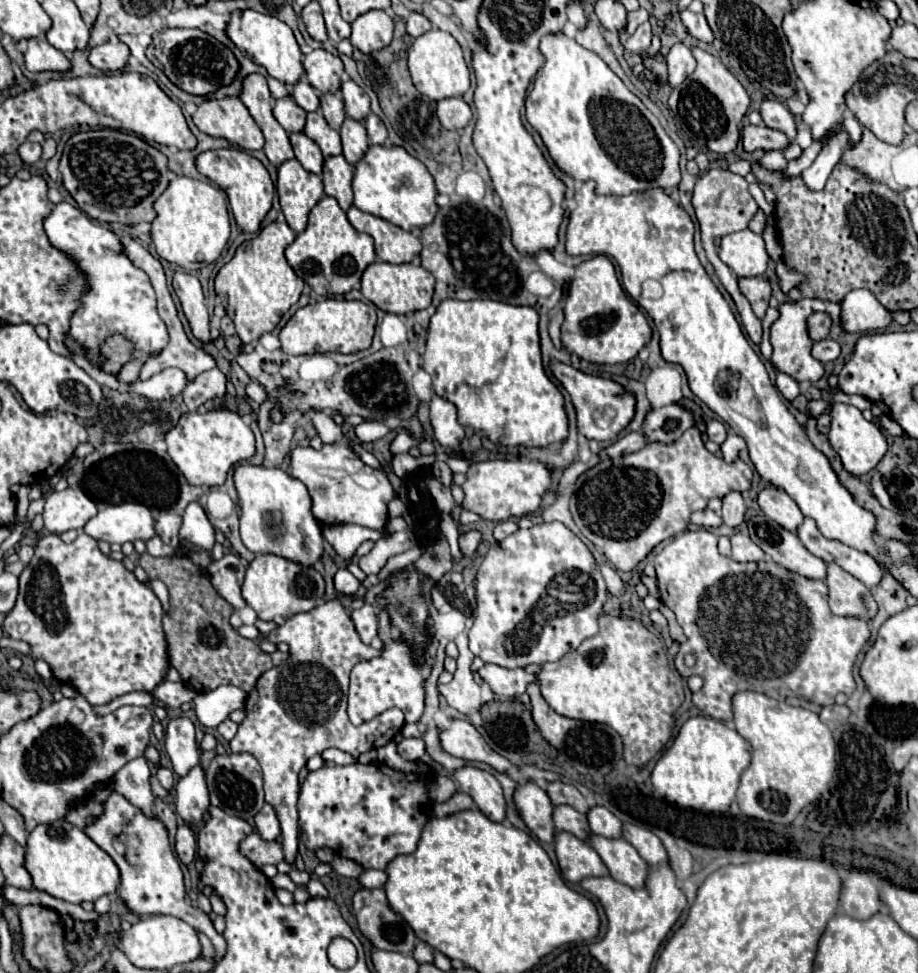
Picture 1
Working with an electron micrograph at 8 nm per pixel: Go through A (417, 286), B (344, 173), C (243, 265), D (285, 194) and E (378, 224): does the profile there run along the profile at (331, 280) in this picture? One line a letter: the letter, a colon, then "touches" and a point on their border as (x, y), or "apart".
A: touches (364, 272)
B: touches (336, 201)
C: touches (290, 264)
D: touches (308, 215)
E: touches (363, 232)

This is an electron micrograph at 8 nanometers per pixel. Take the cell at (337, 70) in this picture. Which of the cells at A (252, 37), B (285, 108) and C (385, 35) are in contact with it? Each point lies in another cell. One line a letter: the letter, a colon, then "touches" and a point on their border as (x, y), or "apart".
A: touches (304, 66)
B: apart
C: apart

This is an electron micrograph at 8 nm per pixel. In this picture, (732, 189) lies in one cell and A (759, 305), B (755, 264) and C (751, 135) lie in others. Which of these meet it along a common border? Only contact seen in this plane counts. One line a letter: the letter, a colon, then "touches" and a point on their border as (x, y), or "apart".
A: touches (748, 300)
B: touches (718, 254)
C: apart

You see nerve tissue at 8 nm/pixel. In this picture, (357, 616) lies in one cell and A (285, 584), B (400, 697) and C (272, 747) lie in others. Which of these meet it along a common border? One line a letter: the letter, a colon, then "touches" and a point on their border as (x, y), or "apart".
A: apart
B: touches (378, 622)
C: touches (356, 630)

